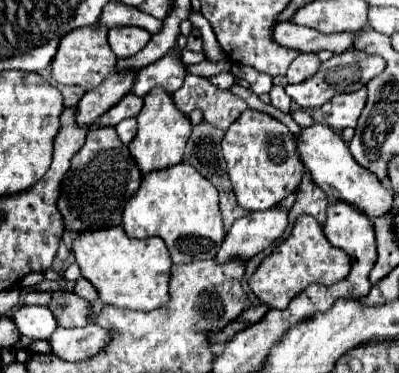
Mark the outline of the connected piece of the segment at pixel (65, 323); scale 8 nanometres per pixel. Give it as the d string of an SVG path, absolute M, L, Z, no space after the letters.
M28 292L24 302L40 304L50 308L54 314L58 326L62 328L74 328L74 326L86 326L90 304L76 296L74 292Z

